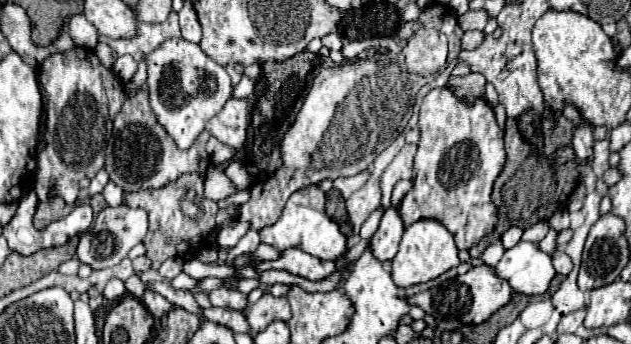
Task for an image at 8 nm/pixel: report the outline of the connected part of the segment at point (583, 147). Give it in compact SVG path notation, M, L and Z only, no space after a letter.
M591 126L577 128L577 130L575 130L575 136L573 136L573 150L575 150L577 158L581 160L581 164L589 164L589 162L591 162L593 146L595 146L593 128L591 128Z

